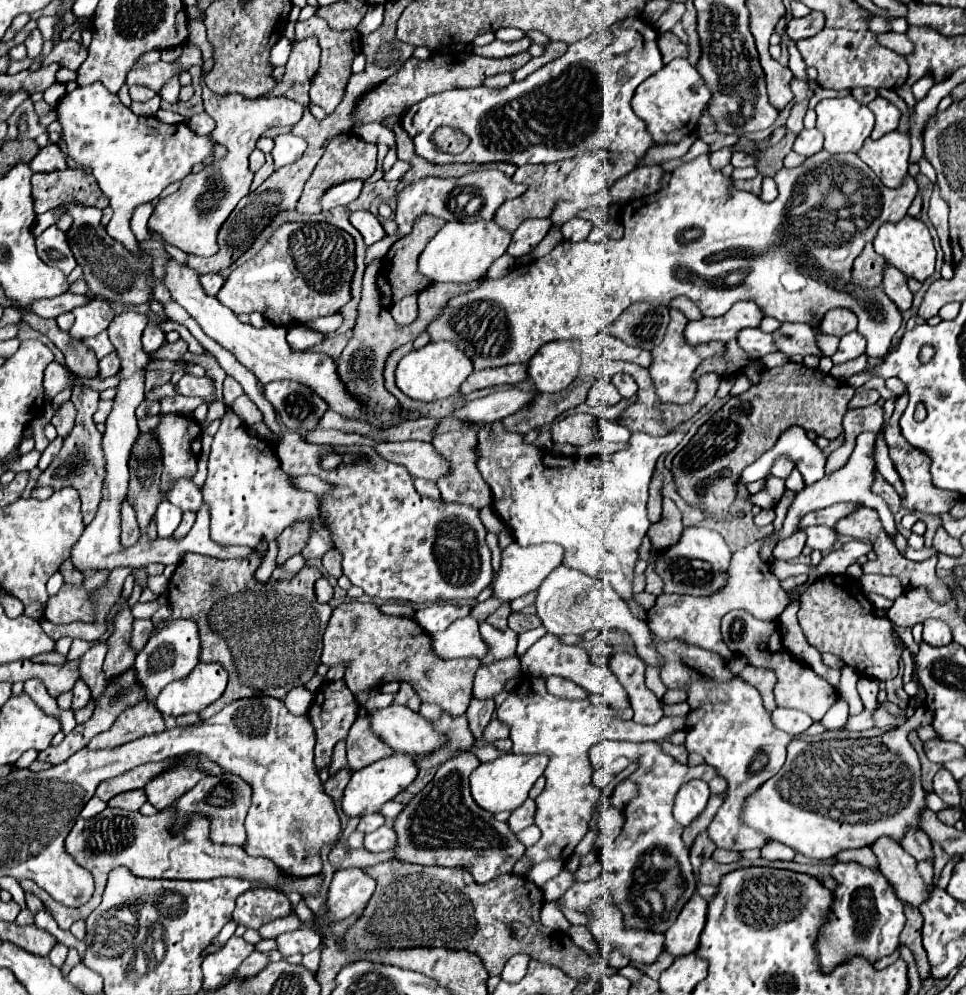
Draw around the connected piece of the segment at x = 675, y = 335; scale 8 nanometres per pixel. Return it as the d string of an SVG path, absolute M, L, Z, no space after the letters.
M670 309L670 325L666 329L666 335L664 335L664 341L652 349L652 363L648 367L650 371L650 377L656 385L656 395L664 401L664 403L690 403L694 401L696 397L696 391L698 391L698 385L694 381L694 373L696 369L700 367L700 363L708 357L722 357L724 351L726 351L726 345L724 343L718 343L718 341L712 341L712 343L702 343L700 347L690 347L682 341L682 331L684 331L684 325L688 323L688 319L676 311L676 309Z

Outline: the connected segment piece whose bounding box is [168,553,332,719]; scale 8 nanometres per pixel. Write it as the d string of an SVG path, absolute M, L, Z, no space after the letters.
M184 555L180 565L176 567L172 579L170 579L170 601L174 605L172 617L178 619L192 619L200 627L200 639L202 639L202 661L204 663L220 663L228 675L230 683L224 691L224 695L208 705L200 717L208 719L216 715L220 709L230 705L236 699L246 699L254 695L266 695L284 701L286 693L294 687L306 685L320 665L322 655L322 631L326 629L326 623L330 619L332 607L320 605L314 597L314 583L322 577L322 571L316 567L304 567L300 575L296 575L290 581L276 581L276 583L258 583L254 579L254 571L258 569L260 559L214 559L204 555Z

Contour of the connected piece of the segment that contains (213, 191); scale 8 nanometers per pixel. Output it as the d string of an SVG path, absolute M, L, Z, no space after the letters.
M202 78L202 98L206 113L216 121L216 129L212 131L214 139L218 143L228 147L228 155L212 165L206 165L196 175L188 175L182 179L180 189L160 199L156 205L148 227L158 231L168 243L180 247L186 253L194 253L198 257L210 257L218 251L216 235L222 223L228 219L232 207L248 193L254 173L248 169L248 155L254 151L254 145L258 137L270 129L270 127L292 127L296 125L304 111L310 111L310 103L302 105L288 97L258 97L258 99L246 99L244 95L218 95L212 93Z

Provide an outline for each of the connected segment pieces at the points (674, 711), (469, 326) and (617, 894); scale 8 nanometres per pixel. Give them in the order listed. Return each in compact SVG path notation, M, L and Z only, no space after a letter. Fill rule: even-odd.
M661 701L661 706L665 716L685 716L690 710L687 702L678 703L675 705L666 705L663 701Z
M820 151L820 153L812 155L812 157L808 157L800 167L794 167L794 169L782 167L774 175L774 181L776 181L776 187L778 187L778 197L772 203L764 203L762 199L758 199L752 193L744 193L744 191L734 189L732 179L724 177L720 171L714 171L710 167L710 163L708 163L708 157L698 157L698 159L694 159L694 163L686 163L686 167L678 167L678 169L672 171L672 181L670 181L670 187L666 187L666 191L658 191L658 193L654 193L650 197L644 197L644 199L638 199L638 201L632 201L632 203L624 205L624 209L622 209L622 225L624 225L622 239L608 239L611 237L608 237L606 229L602 226L593 227L586 238L587 241L580 241L580 243L562 241L548 255L536 259L530 265L514 267L502 279L486 279L476 289L466 291L462 295L454 295L448 301L448 305L442 309L442 313L434 319L434 323L428 325L426 333L430 335L430 341L452 341L468 359L472 359L474 369L478 371L478 369L488 369L488 367L512 365L512 363L528 363L532 359L532 355L544 343L550 343L550 341L560 341L560 339L582 341L582 339L588 339L588 337L596 335L598 331L604 331L612 321L616 321L620 317L620 313L626 307L630 307L636 301L648 301L648 303L654 303L654 305L668 305L674 297L686 295L690 301L696 303L696 307L702 311L702 315L708 315L708 317L724 315L736 301L754 301L758 305L758 309L768 317L774 317L778 321L808 323L812 327L822 319L822 315L828 309L846 307L846 309L852 309L858 315L858 321L860 321L858 323L858 333L862 333L866 337L866 341L868 341L866 353L870 357L874 357L874 359L884 357L888 353L888 349L890 349L894 333L898 331L898 327L902 323L902 315L900 315L898 307L886 297L886 293L882 289L862 289L858 285L852 285L850 283L850 271L852 271L854 259L862 253L864 245L876 237L880 225L886 223L886 221L900 221L908 213L908 207L912 205L914 197L918 195L918 185L916 185L914 177L908 175L904 179L902 187L888 189L888 187L882 185L882 181L874 175L874 171L856 153L832 155L828 151Z
M604 741L600 747L610 749L612 755L624 755L630 761L638 761L640 767L630 775L630 781L640 785L640 793L626 805L626 829L616 837L614 845L600 851L604 873L588 883L576 883L562 895L562 903L568 909L584 911L594 899L602 895L614 895L614 901L626 913L630 927L648 927L650 931L664 933L680 915L684 903L696 889L696 875L688 859L688 849L680 839L680 825L672 817L672 799L678 787L690 779L706 779L712 793L726 789L726 779L718 775L714 767L698 765L688 767L666 755L658 743L630 743L630 741ZM670 869L670 875L668 875Z

